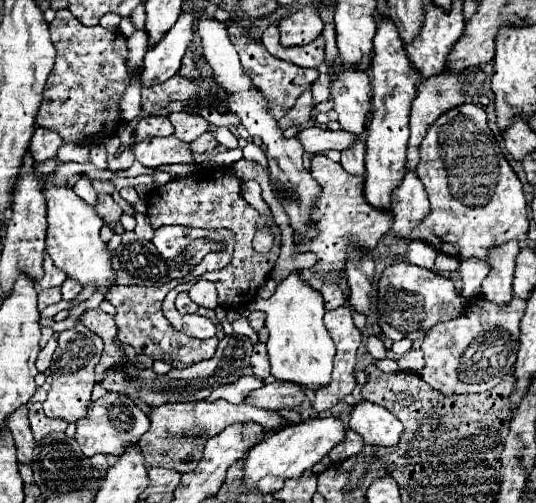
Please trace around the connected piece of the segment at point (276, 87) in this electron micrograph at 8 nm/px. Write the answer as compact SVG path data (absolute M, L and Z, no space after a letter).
M236 20L228 22L228 36L230 36L230 42L234 44L236 52L240 54L240 62L242 62L244 72L252 78L252 84L256 84L256 88L264 94L264 98L268 100L268 112L276 120L280 120L286 114L286 110L290 110L294 106L300 92L310 88L310 84L318 78L318 70L298 68L296 64L284 62L284 60L272 56L270 52L266 52L266 46L260 40L250 38L248 32Z

